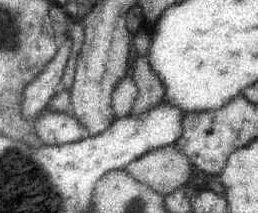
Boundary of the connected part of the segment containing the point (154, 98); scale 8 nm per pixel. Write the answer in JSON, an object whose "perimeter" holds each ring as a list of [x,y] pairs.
{"perimeter":[[[138,55],[133,63],[132,77],[137,82],[138,96],[129,110],[128,117],[139,117],[155,109],[162,101],[162,85],[148,65],[147,57],[143,55]]]}

